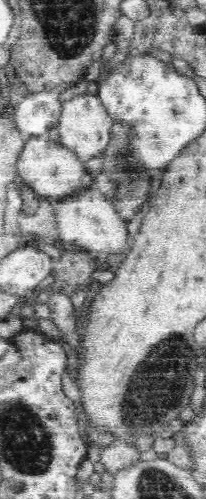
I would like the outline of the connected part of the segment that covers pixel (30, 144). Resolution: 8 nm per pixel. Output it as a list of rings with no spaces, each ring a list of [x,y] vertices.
[[[47,135],[31,137],[25,141],[23,150],[16,162],[16,170],[19,173],[18,179],[23,180],[37,196],[57,202],[87,193],[89,189],[93,188],[96,177],[87,170],[85,160],[81,160],[70,148],[51,141]]]

